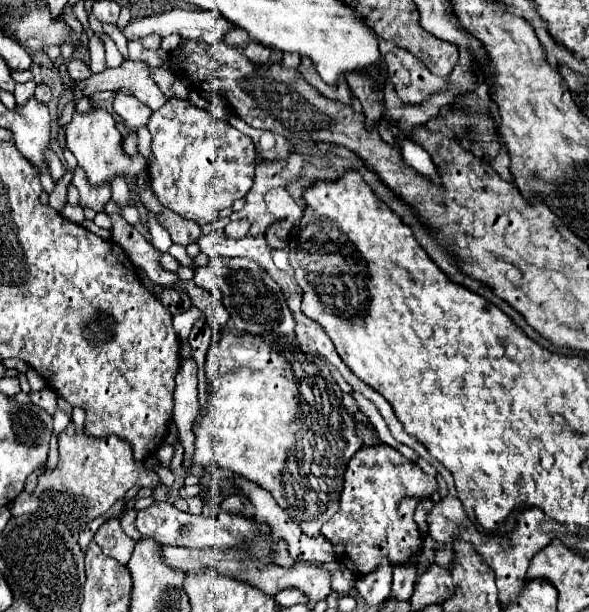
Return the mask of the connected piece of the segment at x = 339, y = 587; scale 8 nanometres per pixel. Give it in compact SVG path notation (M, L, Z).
M321 563L321 567L325 571L331 571L331 585L337 593L349 593L353 589L355 577L347 569L343 569L339 563Z

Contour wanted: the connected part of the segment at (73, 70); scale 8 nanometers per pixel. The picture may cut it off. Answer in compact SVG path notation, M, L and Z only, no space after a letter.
M73 59L73 61L69 63L69 75L71 75L73 81L85 81L85 79L89 79L93 73L91 73L91 69L87 71L87 65L85 65L83 61Z

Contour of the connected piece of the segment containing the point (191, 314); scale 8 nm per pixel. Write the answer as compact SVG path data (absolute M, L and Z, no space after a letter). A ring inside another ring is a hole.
M194 308L173 316L173 327L181 341L188 340L194 323L203 317L205 316L200 316L200 310L194 310Z

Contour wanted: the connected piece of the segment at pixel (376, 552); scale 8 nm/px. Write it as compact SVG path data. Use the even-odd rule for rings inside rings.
M385 443L379 447L363 447L347 465L341 507L333 519L321 527L321 533L333 543L335 555L355 577L375 571L385 557L391 567L407 565L423 555L423 537L413 521L417 503L431 499L437 491L437 479L425 475L397 449Z

